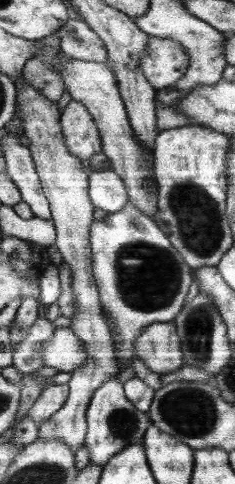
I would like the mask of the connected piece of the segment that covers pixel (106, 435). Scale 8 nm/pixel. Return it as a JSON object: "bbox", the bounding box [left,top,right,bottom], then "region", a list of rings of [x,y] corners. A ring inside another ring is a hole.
{"bbox":[83,374,151,467],"region":[[[117,374],[108,378],[106,383],[95,391],[86,412],[87,434],[83,446],[89,449],[89,463],[100,467],[106,466],[112,457],[126,447],[142,440],[147,427],[151,425],[150,416],[136,409],[127,398],[126,389],[122,387],[123,383],[118,380]]]}

